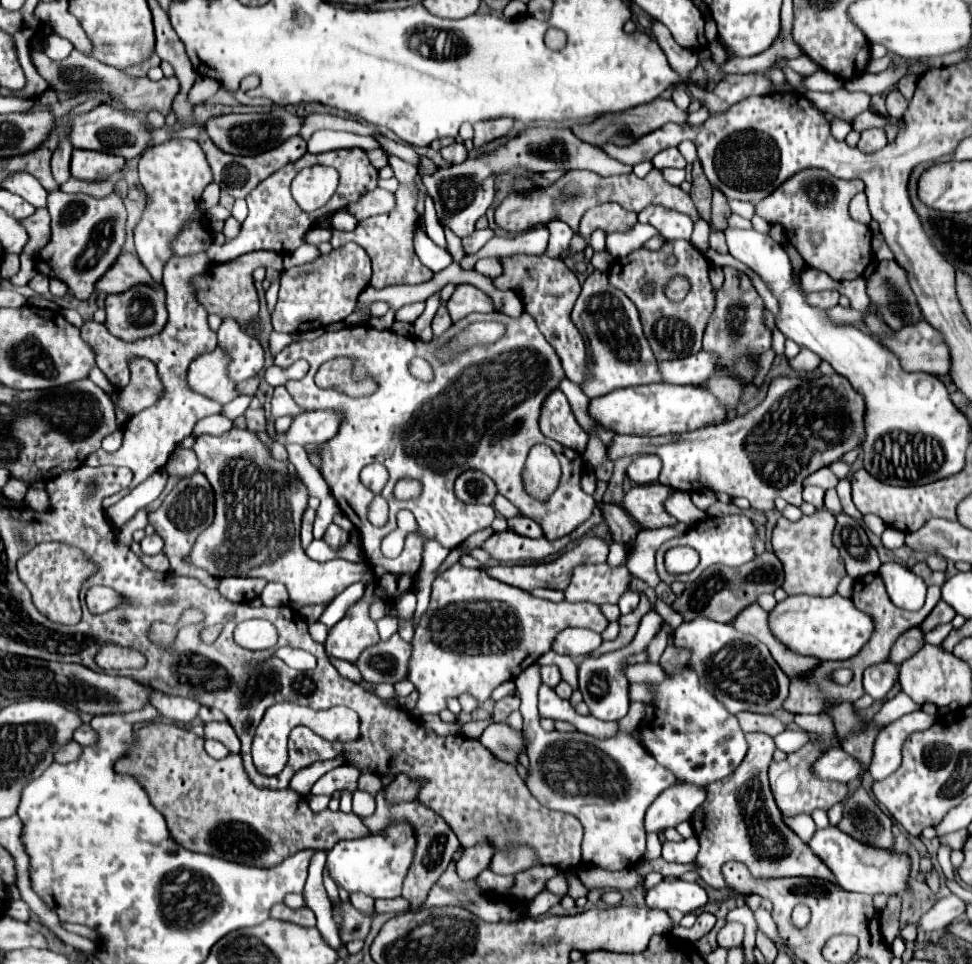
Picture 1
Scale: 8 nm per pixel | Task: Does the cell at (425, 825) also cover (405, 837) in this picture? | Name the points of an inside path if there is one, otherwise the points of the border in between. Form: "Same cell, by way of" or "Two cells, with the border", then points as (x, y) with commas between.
Two cells, with the border (379, 831), (382, 830), (389, 823), (389, 820), (396, 820), (397, 818), (399, 820), (408, 820), (414, 826), (417, 835), (417, 845), (412, 864)

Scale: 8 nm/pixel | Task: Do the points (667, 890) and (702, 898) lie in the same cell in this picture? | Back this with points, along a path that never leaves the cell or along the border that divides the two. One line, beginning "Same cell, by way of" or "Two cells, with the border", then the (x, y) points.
Same cell, by way of (682, 890), (693, 900)

